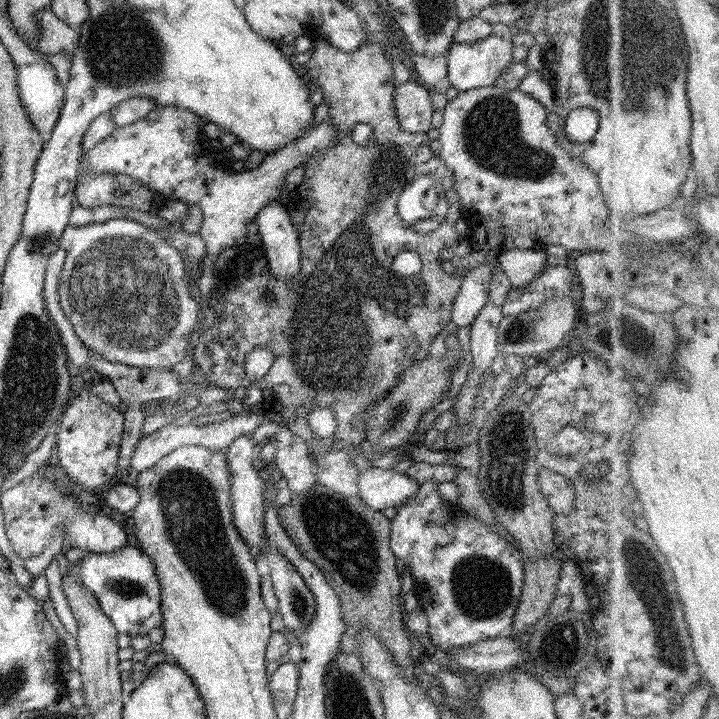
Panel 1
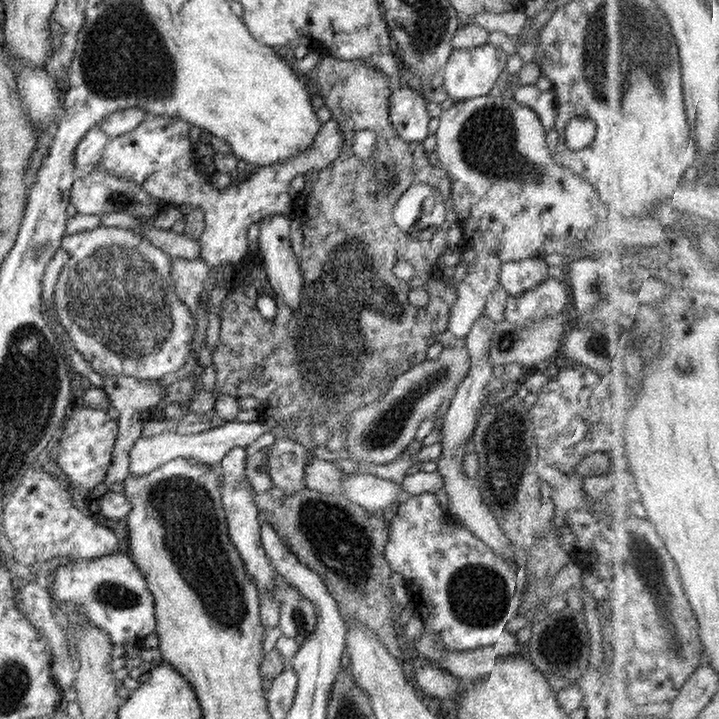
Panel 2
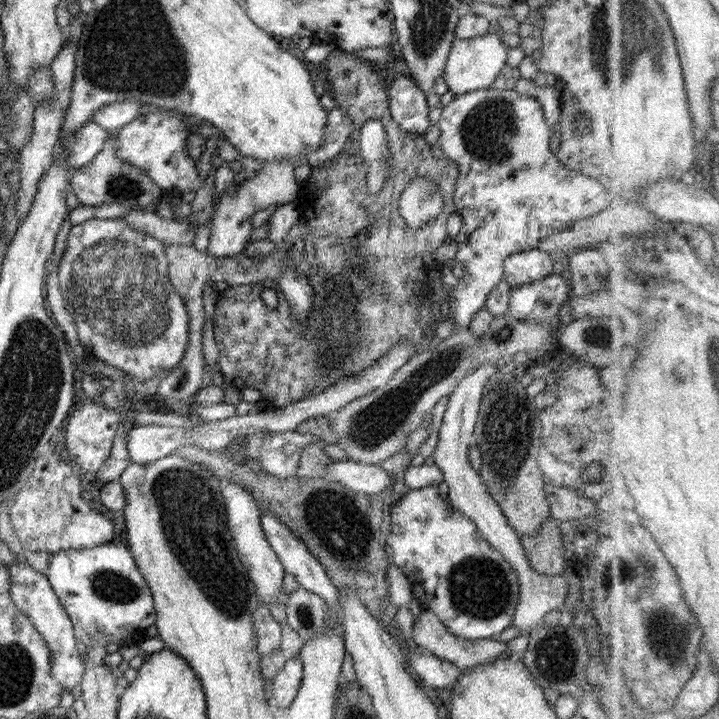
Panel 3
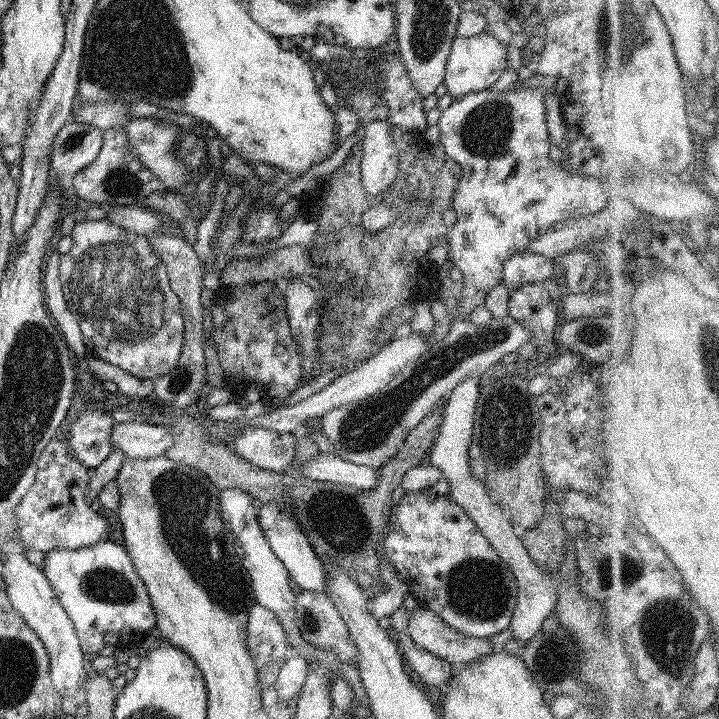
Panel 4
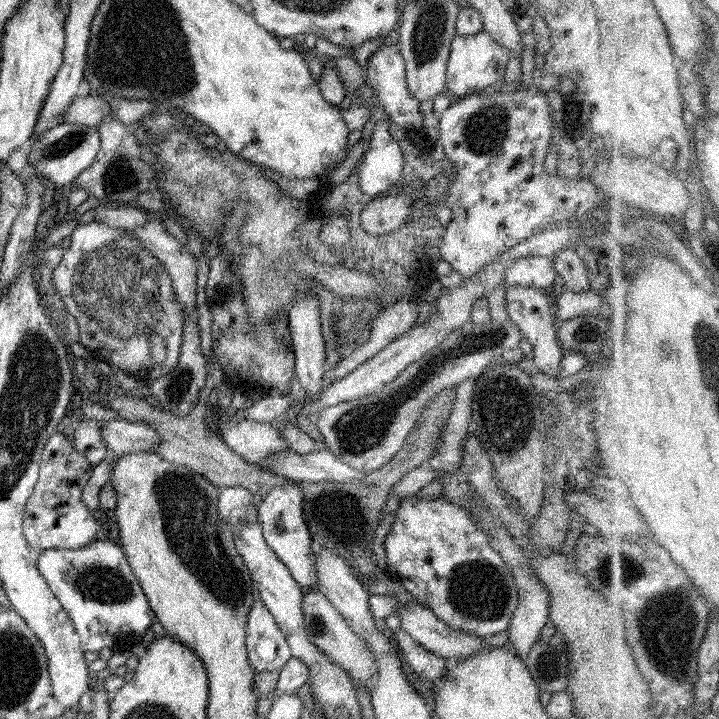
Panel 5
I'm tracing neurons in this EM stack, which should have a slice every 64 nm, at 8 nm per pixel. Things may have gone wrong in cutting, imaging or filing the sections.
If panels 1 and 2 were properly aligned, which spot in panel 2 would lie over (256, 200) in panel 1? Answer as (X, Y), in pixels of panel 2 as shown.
(253, 209)

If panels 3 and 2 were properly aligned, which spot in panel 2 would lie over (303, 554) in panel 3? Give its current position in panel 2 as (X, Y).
(300, 563)

